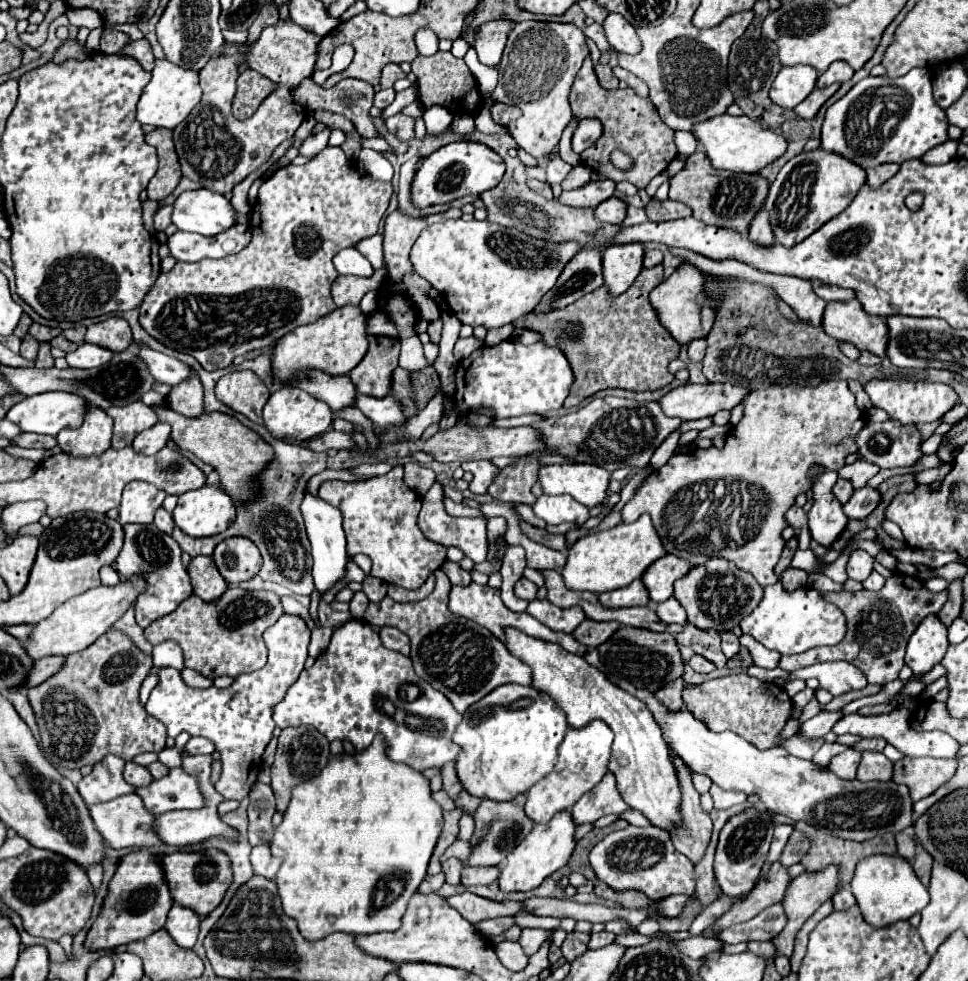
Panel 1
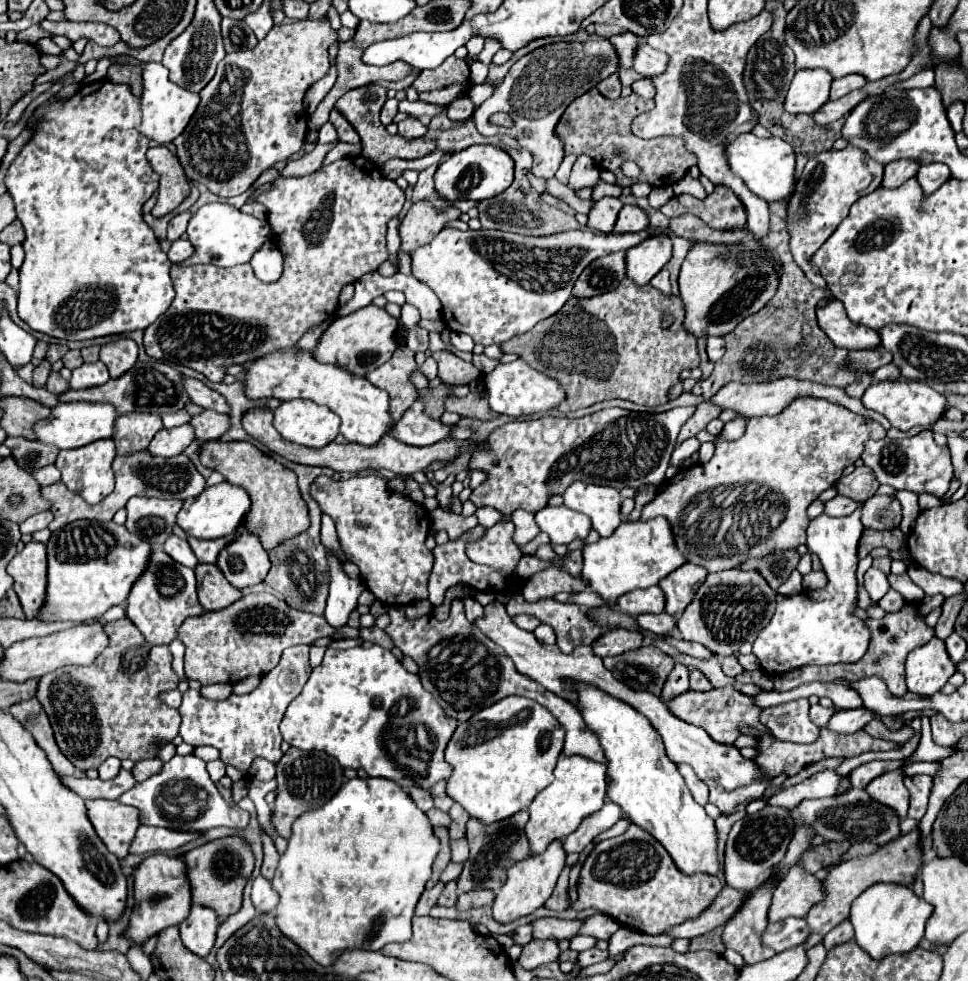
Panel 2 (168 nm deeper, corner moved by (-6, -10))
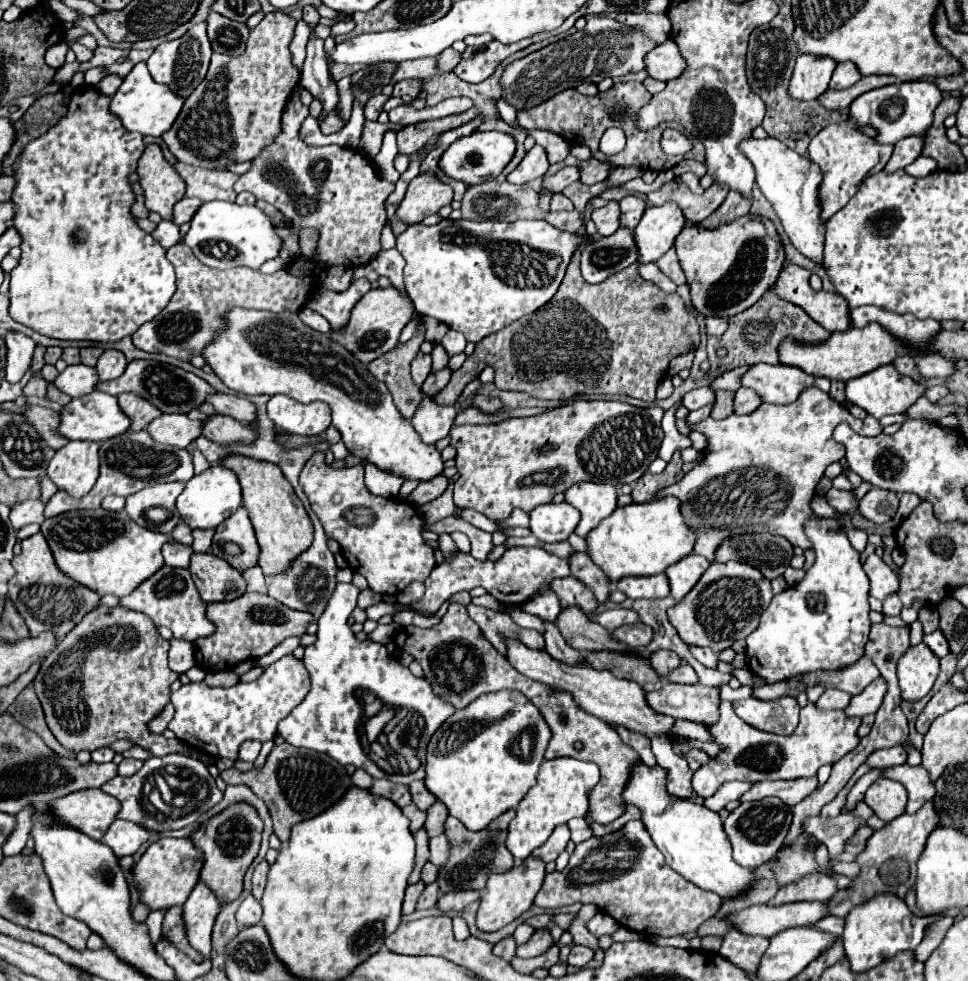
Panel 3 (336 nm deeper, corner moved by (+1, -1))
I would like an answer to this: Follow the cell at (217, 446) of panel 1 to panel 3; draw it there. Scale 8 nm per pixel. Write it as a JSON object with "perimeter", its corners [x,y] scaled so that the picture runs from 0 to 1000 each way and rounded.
{"perimeter":[[[236,463],[227,469],[229,475],[246,483],[250,495],[252,518],[258,524],[260,536],[264,540],[264,548],[269,555],[269,571],[267,577],[273,585],[287,585],[298,579],[298,573],[306,569],[306,565],[314,563],[322,555],[322,532],[304,504],[304,497],[289,481],[289,475],[273,469],[264,469],[250,463]]]}

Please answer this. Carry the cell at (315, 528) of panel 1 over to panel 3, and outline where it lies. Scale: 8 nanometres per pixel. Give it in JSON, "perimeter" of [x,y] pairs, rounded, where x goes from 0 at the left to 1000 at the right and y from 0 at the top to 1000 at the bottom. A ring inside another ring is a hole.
{"perimeter":[[[347,595],[345,606],[341,608],[335,626],[329,630],[329,652],[316,661],[314,679],[320,685],[320,705],[314,716],[310,716],[289,738],[287,748],[302,760],[320,762],[335,767],[353,781],[366,779],[368,783],[378,785],[386,795],[401,793],[411,799],[424,799],[440,791],[440,762],[444,750],[452,740],[469,728],[469,722],[455,714],[446,699],[438,691],[430,691],[417,677],[413,677],[405,667],[401,667],[397,656],[372,654],[366,650],[366,644],[360,638],[360,631],[369,618],[372,601],[366,595]],[[374,707],[386,707],[395,718],[405,722],[421,722],[430,728],[426,734],[426,750],[417,750],[417,767],[388,767],[384,771],[374,760],[374,738],[376,716]]]}

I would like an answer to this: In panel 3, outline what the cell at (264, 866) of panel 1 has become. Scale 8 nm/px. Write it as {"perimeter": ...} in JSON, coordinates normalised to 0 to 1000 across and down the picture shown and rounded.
{"perimeter":[[[256,911],[252,915],[252,919],[248,922],[248,926],[246,926],[246,932],[244,932],[246,946],[269,942],[269,936],[271,936],[271,922],[264,919],[262,911]]]}

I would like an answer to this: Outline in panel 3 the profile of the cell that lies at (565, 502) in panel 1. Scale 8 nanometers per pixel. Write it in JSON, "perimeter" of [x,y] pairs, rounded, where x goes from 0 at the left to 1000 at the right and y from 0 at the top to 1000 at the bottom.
{"perimeter":[[[566,512],[548,522],[548,540],[558,552],[581,552],[593,542],[599,522],[587,512]]]}

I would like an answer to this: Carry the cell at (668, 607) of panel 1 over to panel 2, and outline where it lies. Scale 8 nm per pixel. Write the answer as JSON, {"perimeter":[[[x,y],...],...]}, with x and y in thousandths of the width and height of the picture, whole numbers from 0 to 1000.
{"perimeter":[[[664,625],[664,627],[656,629],[656,635],[660,635],[662,643],[675,645],[675,647],[687,647],[693,641],[697,641],[697,631],[693,627],[689,627],[689,625],[681,625],[681,627]]]}

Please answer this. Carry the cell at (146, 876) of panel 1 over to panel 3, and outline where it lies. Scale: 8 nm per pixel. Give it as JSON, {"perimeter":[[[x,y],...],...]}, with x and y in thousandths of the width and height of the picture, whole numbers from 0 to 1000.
{"perimeter":[[[165,854],[157,858],[147,875],[138,881],[136,893],[138,901],[145,905],[145,919],[159,928],[174,928],[178,924],[186,924],[192,919],[198,905],[205,901],[205,891],[209,885],[209,871],[200,866],[196,854]]]}

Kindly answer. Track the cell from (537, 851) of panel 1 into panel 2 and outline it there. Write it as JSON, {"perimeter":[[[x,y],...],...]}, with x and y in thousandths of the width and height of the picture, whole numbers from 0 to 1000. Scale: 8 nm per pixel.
{"perimeter":[[[580,857],[569,859],[569,863],[565,863],[565,867],[561,867],[559,872],[549,872],[536,880],[532,880],[528,884],[528,888],[524,888],[522,902],[511,912],[509,937],[513,941],[528,941],[528,939],[549,933],[553,927],[561,925],[561,920],[569,914],[575,894],[582,888],[582,884],[584,884],[584,867],[580,863]]]}

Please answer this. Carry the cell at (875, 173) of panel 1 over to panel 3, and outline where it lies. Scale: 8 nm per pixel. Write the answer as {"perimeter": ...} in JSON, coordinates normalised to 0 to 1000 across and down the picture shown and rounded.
{"perimeter":[[[938,139],[934,143],[930,143],[926,149],[924,149],[924,155],[913,171],[915,177],[921,177],[926,173],[932,173],[936,171],[938,167],[942,167],[950,155],[952,155],[952,149],[955,149],[955,143],[952,141],[946,141],[946,139]]]}

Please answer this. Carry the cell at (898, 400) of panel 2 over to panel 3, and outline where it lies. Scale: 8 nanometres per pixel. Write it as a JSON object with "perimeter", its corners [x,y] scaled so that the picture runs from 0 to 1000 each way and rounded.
{"perimeter":[[[921,371],[909,373],[909,375],[901,377],[901,379],[893,381],[893,383],[886,383],[886,385],[874,389],[874,406],[880,412],[893,416],[897,422],[901,422],[907,428],[911,424],[917,424],[917,422],[932,422],[932,420],[936,420],[950,404],[955,404],[955,398],[957,396],[952,391],[944,389],[938,383],[928,381]]]}

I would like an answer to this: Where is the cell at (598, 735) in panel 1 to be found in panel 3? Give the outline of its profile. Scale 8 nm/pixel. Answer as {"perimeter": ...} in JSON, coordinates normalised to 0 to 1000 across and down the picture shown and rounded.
{"perimeter":[[[572,773],[558,781],[556,797],[545,805],[533,824],[533,834],[527,838],[527,850],[523,856],[525,866],[533,877],[541,877],[554,864],[558,864],[576,840],[585,840],[589,834],[607,830],[610,805],[618,797],[618,783],[612,777],[595,773]]]}

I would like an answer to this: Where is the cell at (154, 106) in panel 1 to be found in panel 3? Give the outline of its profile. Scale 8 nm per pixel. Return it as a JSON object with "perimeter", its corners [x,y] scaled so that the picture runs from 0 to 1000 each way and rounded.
{"perimeter":[[[143,63],[128,80],[124,92],[116,98],[114,112],[126,120],[126,126],[130,133],[145,135],[147,139],[167,139],[180,126],[182,118],[188,112],[188,106],[190,106],[190,100],[186,96],[178,94],[171,86],[159,84],[151,63]]]}

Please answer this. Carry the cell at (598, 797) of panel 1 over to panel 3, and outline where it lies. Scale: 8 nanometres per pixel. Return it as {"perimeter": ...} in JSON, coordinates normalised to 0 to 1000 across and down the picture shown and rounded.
{"perimeter":[[[576,842],[572,848],[570,848],[570,854],[566,854],[566,858],[562,858],[562,862],[558,862],[558,866],[554,866],[558,871],[558,875],[562,879],[570,879],[576,875],[576,871],[585,864],[589,856],[589,846],[587,842]]]}

